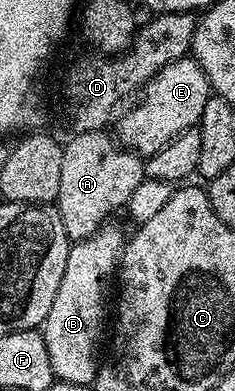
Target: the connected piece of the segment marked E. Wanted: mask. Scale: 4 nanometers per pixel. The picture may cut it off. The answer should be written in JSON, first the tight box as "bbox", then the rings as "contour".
{"bbox":[116,56,211,156],"contour":[[[191,56],[175,60],[167,64],[167,68],[160,70],[145,85],[145,89],[139,95],[140,100],[134,101],[116,119],[116,137],[122,146],[139,155],[148,156],[159,152],[159,148],[167,148],[167,144],[171,144],[175,136],[194,129],[200,123],[203,108],[207,108],[207,100],[210,97],[211,87],[207,80],[207,72],[203,72],[201,65]]]}

